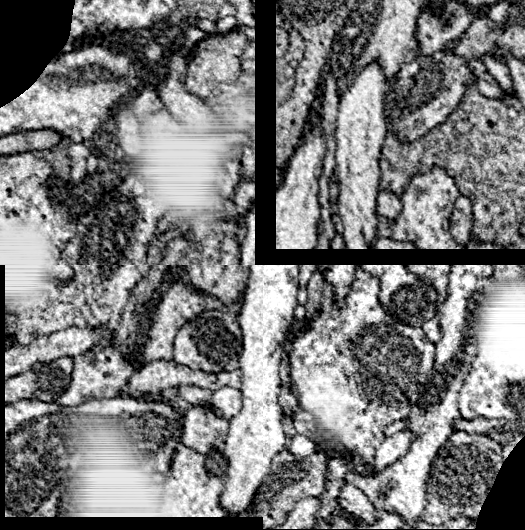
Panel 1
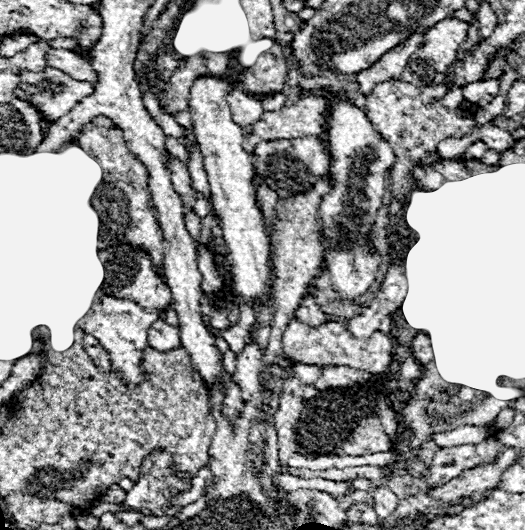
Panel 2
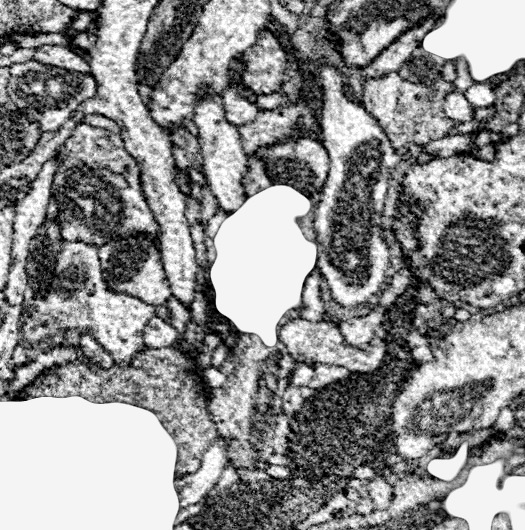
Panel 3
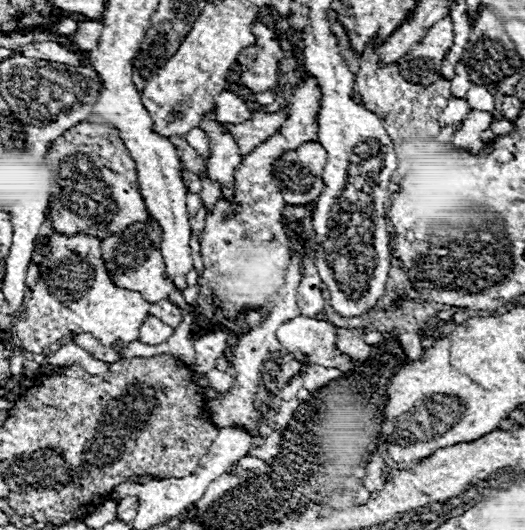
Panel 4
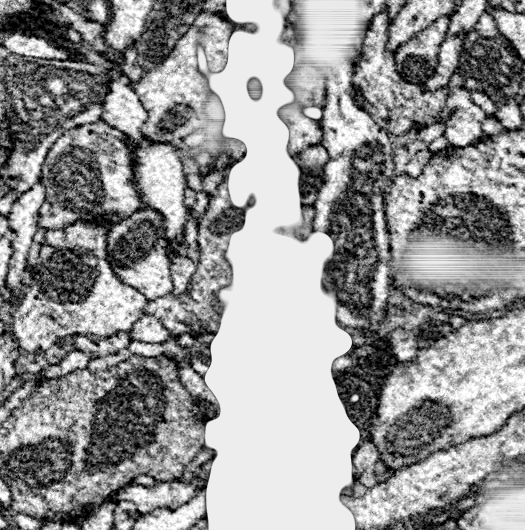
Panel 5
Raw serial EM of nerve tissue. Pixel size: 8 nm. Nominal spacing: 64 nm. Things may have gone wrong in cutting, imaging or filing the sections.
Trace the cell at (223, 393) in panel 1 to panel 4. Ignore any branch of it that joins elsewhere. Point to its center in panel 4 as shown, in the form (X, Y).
(228, 109)

